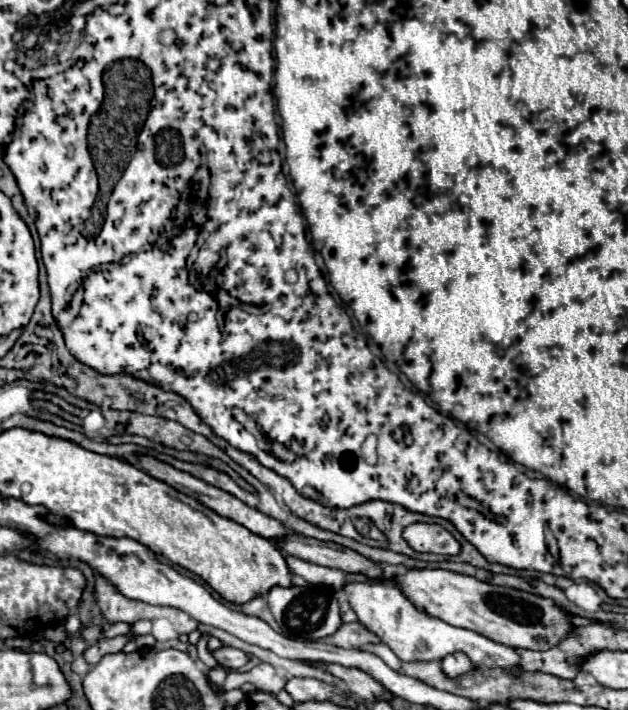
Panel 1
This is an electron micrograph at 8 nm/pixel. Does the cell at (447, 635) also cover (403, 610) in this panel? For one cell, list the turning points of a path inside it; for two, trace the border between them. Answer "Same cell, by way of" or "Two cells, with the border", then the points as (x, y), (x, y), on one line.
Same cell, by way of (424, 632)

